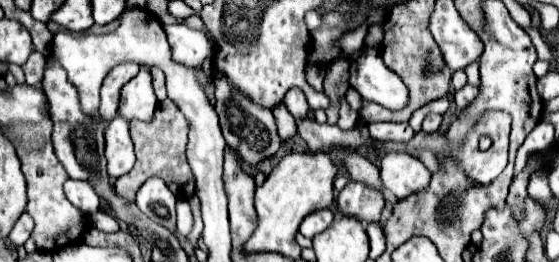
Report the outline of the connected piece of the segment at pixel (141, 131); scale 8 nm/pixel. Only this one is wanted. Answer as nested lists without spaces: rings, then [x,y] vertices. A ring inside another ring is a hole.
[[[166,99],[158,105],[154,113],[154,121],[142,123],[142,121],[130,121],[130,135],[136,149],[136,165],[130,173],[116,179],[116,191],[120,197],[134,201],[136,191],[144,185],[150,177],[160,177],[170,187],[170,191],[176,195],[176,199],[190,199],[196,193],[194,187],[194,175],[186,161],[186,143],[188,143],[188,125],[184,115],[176,109],[176,105]]]

